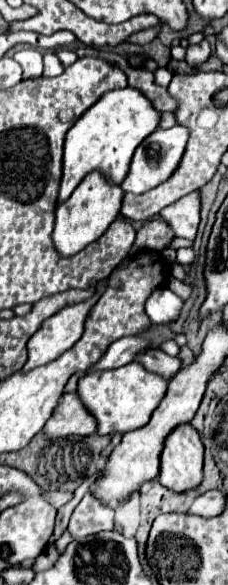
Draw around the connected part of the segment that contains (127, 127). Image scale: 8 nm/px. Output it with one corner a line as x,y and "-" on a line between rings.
133,87
115,89
105,93
95,105
91,105
69,129
65,137
65,157
63,157
63,177
59,183
57,205
67,201
75,187
85,175
99,171
113,185
119,185
127,173
139,143
157,129
159,113
153,109
151,101

